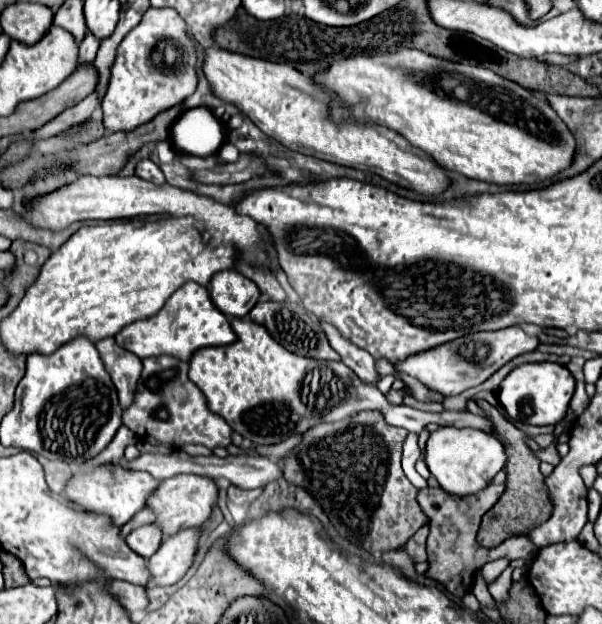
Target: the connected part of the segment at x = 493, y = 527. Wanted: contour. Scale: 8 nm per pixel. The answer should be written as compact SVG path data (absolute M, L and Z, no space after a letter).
M478 401L478 405L486 411L488 419L494 423L494 427L498 431L498 437L502 439L502 443L506 447L506 455L508 455L508 463L506 463L506 469L508 469L506 491L502 493L498 503L482 517L482 525L480 525L480 531L478 531L478 543L482 547L498 547L508 537L528 535L534 527L542 525L544 521L548 521L550 515L552 515L552 501L550 501L548 489L544 485L544 475L538 469L540 461L534 459L530 447L526 445L526 437L528 435L524 435L508 419L504 419L490 403Z

